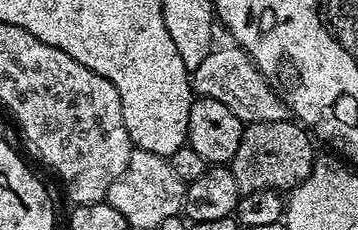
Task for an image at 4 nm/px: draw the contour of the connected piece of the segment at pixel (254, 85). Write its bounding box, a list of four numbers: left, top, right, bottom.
[192,47,288,125]

